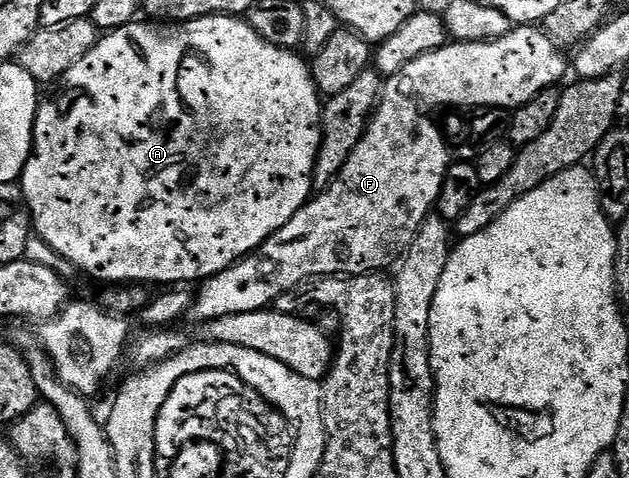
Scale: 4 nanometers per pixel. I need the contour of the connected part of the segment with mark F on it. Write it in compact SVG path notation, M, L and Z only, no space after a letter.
M518 24L504 36L500 36L491 42L456 42L451 41L445 46L441 46L436 52L428 52L424 56L420 56L416 60L412 60L408 64L404 64L404 68L400 68L400 72L389 75L385 79L382 87L382 97L370 119L366 123L366 130L362 134L360 144L356 144L356 148L352 152L352 156L348 156L348 164L344 164L344 168L339 172L338 179L325 187L319 196L311 197L306 205L296 212L296 216L292 216L292 220L288 220L288 224L284 224L284 228L280 228L268 240L264 240L264 244L260 244L260 248L255 250L253 254L248 254L241 258L239 262L234 262L228 268L224 268L224 272L220 272L216 276L206 279L197 287L194 294L194 303L190 306L188 315L189 321L194 321L195 324L203 322L211 322L212 320L220 320L224 316L240 316L244 312L256 312L257 310L265 310L273 307L274 301L284 292L296 290L303 282L308 282L312 278L325 278L327 276L349 276L352 274L369 274L371 272L382 272L387 268L389 262L397 263L399 259L406 253L406 249L412 244L412 240L418 235L418 229L424 224L424 220L431 217L432 211L438 205L438 197L440 196L440 188L444 184L444 176L446 175L447 166L451 165L452 157L446 151L446 142L442 139L442 134L438 131L438 126L430 117L437 112L441 106L466 106L465 108L473 108L475 106L500 106L503 108L517 108L523 106L528 100L532 100L532 96L536 96L542 90L548 90L557 87L558 81L565 76L566 70L568 74L568 58L565 58L563 47L557 42L553 42L550 35L545 29L539 28L534 24Z

